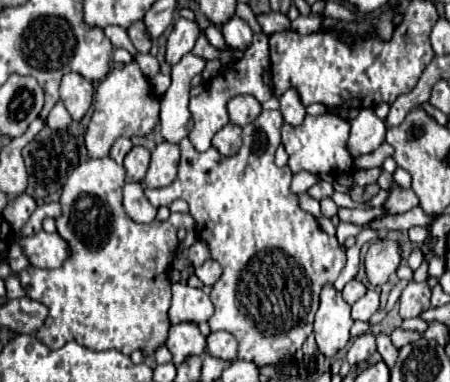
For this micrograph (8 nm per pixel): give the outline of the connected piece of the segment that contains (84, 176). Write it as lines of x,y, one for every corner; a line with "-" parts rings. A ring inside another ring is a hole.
111,157
89,159
81,163
63,185
61,205
63,215
55,221
57,233
69,243
71,257
57,269
39,269
29,265
21,271
21,285
27,291
27,297
43,303
49,309
49,317
43,327
35,333
35,337
45,343
49,349
63,347
67,341
77,341
79,345
105,351
117,349
123,355
131,355
133,351
141,351
143,357
153,357
155,351
165,345
169,331
169,305
171,305
171,287
167,279
169,269
169,253
175,249
175,235
179,227
193,231
197,223
187,213
171,213
171,217
163,223
133,223
127,219
121,207
121,187
125,179
125,167
117,165

